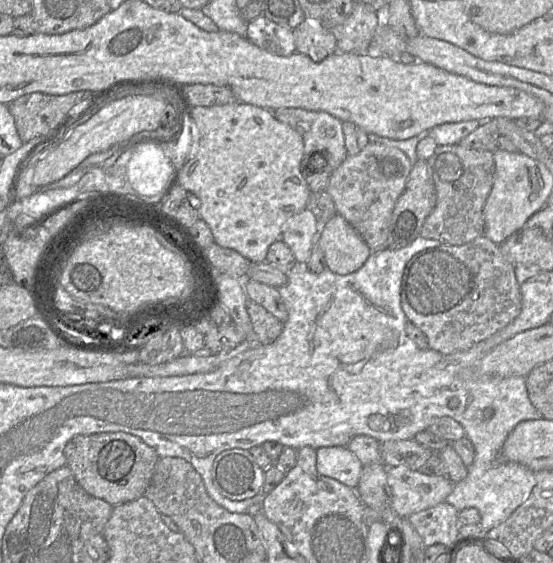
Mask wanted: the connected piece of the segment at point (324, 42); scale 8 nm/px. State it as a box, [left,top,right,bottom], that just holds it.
[293,18,338,61]

